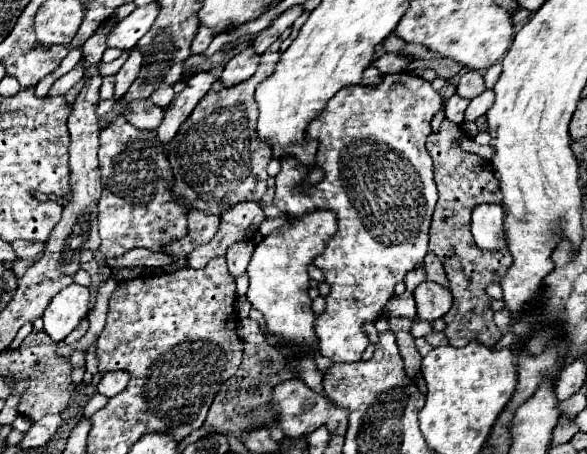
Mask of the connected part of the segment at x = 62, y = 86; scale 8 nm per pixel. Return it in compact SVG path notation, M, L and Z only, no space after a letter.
M83 58L75 64L75 68L71 70L71 72L67 72L65 76L61 76L53 86L51 86L51 90L49 90L49 94L51 96L57 96L57 94L65 94L69 88L73 88L75 84L79 84L81 82L81 78L83 78L83 72L85 72L85 66L83 66Z

